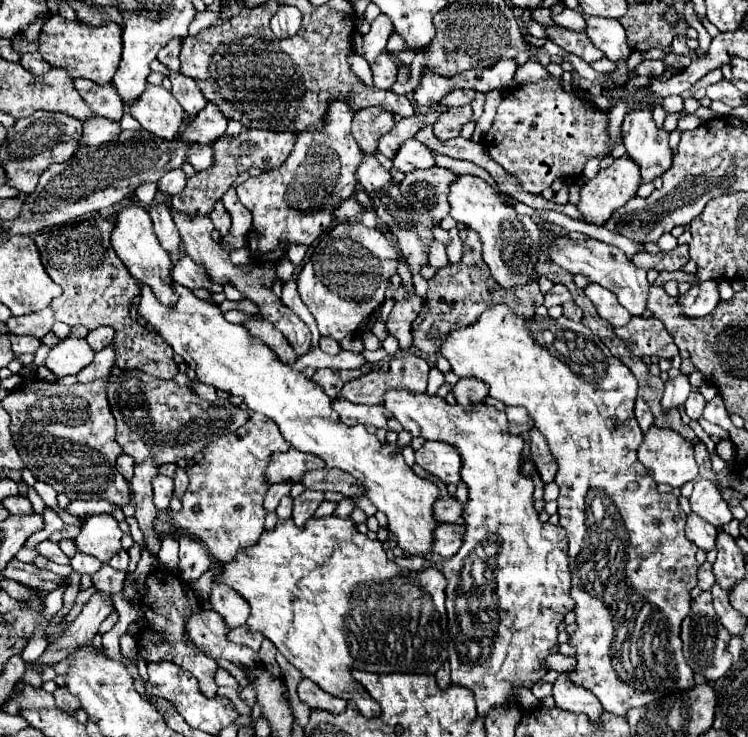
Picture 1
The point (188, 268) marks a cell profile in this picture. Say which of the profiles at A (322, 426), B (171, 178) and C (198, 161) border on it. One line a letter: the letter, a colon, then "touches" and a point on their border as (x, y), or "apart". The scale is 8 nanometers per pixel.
A: touches (183, 285)
B: apart
C: apart

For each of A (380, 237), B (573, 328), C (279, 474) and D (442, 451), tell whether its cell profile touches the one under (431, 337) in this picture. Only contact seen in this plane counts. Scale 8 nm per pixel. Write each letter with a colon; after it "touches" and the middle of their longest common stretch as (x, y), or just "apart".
A: apart
B: touches (480, 315)
C: apart
D: apart

